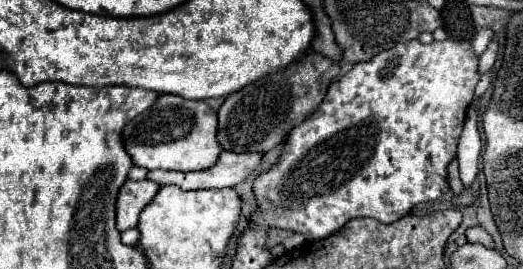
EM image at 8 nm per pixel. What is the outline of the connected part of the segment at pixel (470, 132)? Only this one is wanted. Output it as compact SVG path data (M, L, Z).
M476 99L472 103L472 107L468 109L464 131L462 131L460 143L458 143L460 179L466 187L472 185L472 181L476 179L478 157L480 157L480 149L482 149L482 139L480 139L480 131L478 131L478 107L480 107L480 99Z

